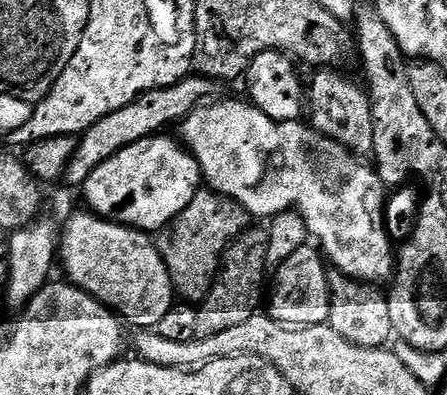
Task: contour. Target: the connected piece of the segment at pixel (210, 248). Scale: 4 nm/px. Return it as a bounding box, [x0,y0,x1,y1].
[156,189,252,305]

